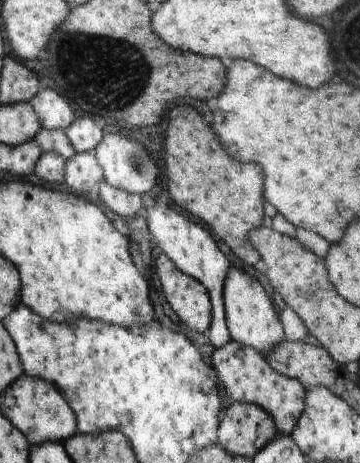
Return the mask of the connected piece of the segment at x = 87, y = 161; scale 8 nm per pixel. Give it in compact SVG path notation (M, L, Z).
M93 149L75 153L69 160L66 160L64 181L72 190L87 192L103 178L101 165L96 161Z

